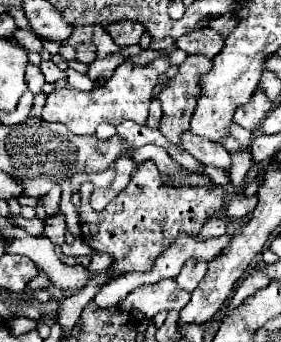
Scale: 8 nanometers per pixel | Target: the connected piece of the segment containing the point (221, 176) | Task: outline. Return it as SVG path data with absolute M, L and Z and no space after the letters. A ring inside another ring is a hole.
M201 165L201 169L197 169L197 171L189 171L189 169L183 169L183 171L203 175L211 181L211 185L227 185L231 181L227 169L217 169L217 167L211 167L211 165Z

